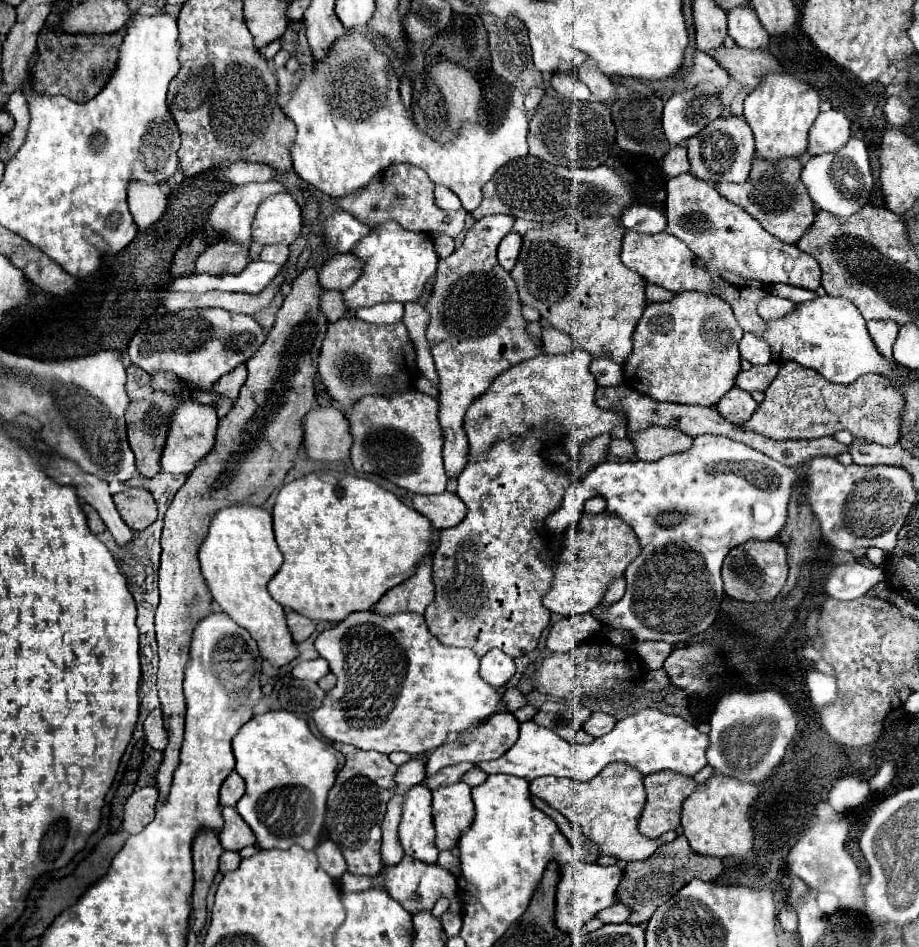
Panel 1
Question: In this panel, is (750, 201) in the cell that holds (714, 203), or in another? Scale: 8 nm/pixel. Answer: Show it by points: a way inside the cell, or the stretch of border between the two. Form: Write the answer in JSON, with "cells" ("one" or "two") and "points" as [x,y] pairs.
{"cells":"two","points":[[714,184],[719,195],[728,199],[731,203],[735,203],[735,205],[744,209],[748,214],[751,214],[763,226],[765,231],[786,243]]}

